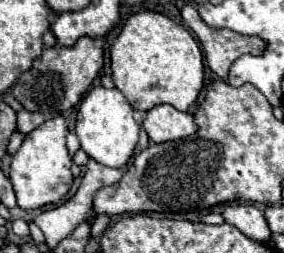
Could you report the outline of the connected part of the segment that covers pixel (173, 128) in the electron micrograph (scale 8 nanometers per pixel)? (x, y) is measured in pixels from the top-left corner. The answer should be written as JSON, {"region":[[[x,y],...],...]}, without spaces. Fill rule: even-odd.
{"region":[[[158,105],[146,113],[144,129],[150,137],[150,143],[166,143],[194,135],[198,125],[194,123],[194,115],[178,111],[172,105]]]}

